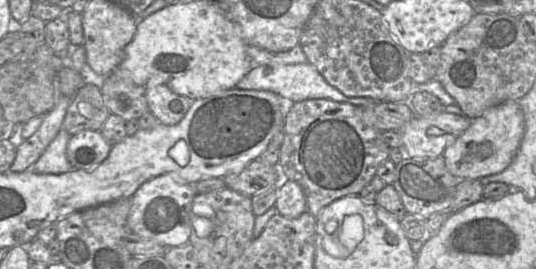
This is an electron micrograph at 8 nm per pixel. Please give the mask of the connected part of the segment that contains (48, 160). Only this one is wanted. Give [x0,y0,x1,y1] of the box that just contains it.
[27,128,73,174]

